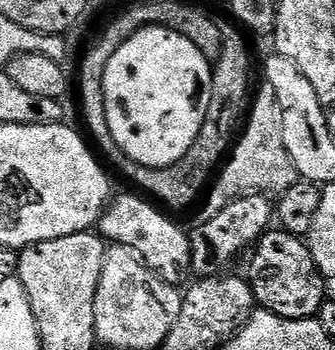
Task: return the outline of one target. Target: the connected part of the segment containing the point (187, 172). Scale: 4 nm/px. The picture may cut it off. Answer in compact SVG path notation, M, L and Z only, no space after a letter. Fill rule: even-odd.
M230 29L224 31L222 49L212 63L212 86L206 95L208 108L204 110L204 124L198 137L195 138L194 145L190 145L190 149L186 149L186 157L182 157L182 161L169 167L147 167L137 163L132 164L133 175L130 183L141 187L141 189L136 189L165 208L173 207L174 210L180 211L183 207L190 206L196 198L198 198L197 200L201 198L202 192L209 186L214 172L221 166L225 156L229 154L234 143L234 136L243 128L247 120L250 96L254 91L254 83L252 87L252 55L248 52L247 41L243 39L245 36L239 30L236 31L230 31Z

